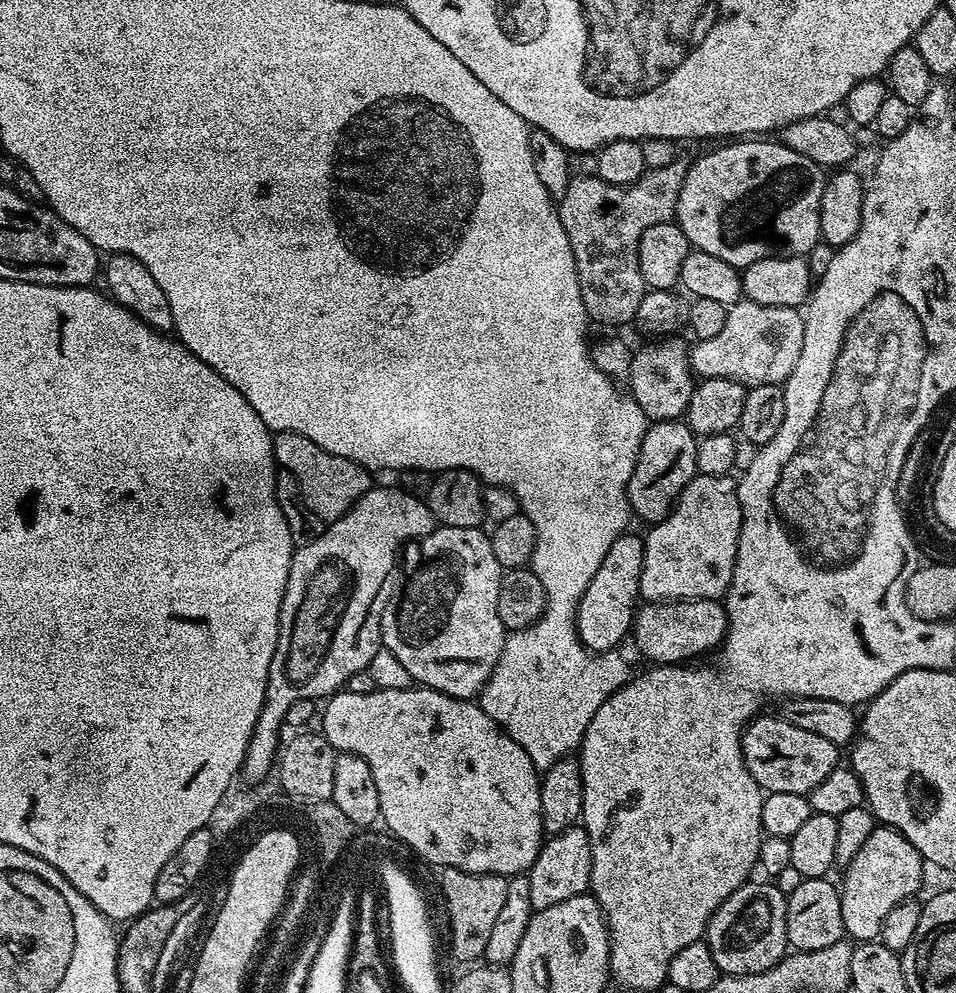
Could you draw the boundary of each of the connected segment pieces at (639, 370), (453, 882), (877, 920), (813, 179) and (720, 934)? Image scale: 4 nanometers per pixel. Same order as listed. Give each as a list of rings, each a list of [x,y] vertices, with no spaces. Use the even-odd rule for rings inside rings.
[[[664,336],[646,343],[642,348],[635,349],[631,355],[630,370],[626,377],[629,393],[638,406],[642,407],[642,412],[646,414],[649,421],[656,423],[658,421],[677,420],[688,408],[689,400],[692,397],[692,392],[695,388],[696,382],[694,373],[691,369],[691,355],[687,343],[684,344],[678,336]]]
[[[444,868],[441,873],[440,892],[444,895],[444,908],[448,911],[452,952],[464,966],[468,966],[484,955],[494,922],[505,905],[509,877],[495,876],[489,872],[464,872],[460,868]]]
[[[878,826],[874,829],[870,838],[862,842],[862,850],[858,850],[851,863],[843,869],[844,884],[839,885],[839,890],[842,902],[842,926],[845,933],[856,942],[877,939],[882,930],[882,922],[886,922],[886,914],[890,914],[890,910],[894,910],[894,906],[898,906],[902,901],[917,895],[916,891],[924,880],[924,868],[926,869],[924,857],[903,834],[887,826]]]
[[[740,138],[735,142],[725,144],[728,144],[725,148],[716,148],[713,152],[698,157],[696,161],[691,161],[688,164],[688,172],[684,175],[682,190],[678,194],[678,206],[674,220],[686,234],[689,245],[697,252],[714,254],[714,258],[722,258],[722,262],[730,262],[730,266],[741,270],[749,268],[762,258],[770,258],[771,256],[807,257],[810,246],[814,246],[820,241],[820,199],[826,179],[825,169],[821,168],[819,164],[810,162],[810,158],[790,150],[785,144],[772,138]]]
[[[775,883],[742,885],[710,918],[706,933],[708,949],[714,954],[714,960],[721,973],[758,974],[770,970],[784,959],[790,945],[786,934],[787,895]]]

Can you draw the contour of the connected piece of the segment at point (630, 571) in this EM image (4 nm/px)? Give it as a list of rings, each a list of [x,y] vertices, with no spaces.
[[[619,536],[610,546],[598,574],[590,578],[586,594],[582,594],[580,605],[576,607],[576,629],[580,640],[588,647],[589,652],[610,652],[619,649],[620,643],[632,630],[632,621],[636,619],[638,605],[641,603],[640,575],[644,561],[644,536]]]

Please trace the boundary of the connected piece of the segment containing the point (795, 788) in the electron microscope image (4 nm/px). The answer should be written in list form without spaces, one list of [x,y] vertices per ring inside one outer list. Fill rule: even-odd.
[[[757,714],[744,728],[740,739],[742,754],[746,768],[750,770],[750,778],[758,782],[765,793],[777,792],[778,794],[802,794],[807,796],[824,781],[826,774],[834,770],[841,763],[841,749],[827,738],[821,738],[799,726],[786,722],[779,714],[764,716]]]

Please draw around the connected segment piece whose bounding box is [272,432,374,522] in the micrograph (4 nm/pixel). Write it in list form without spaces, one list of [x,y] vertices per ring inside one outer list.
[[[277,432],[272,438],[272,456],[283,471],[294,474],[294,482],[302,490],[302,498],[318,518],[331,522],[342,518],[362,494],[366,494],[373,487],[369,469],[363,468],[358,462],[350,458],[342,458],[338,454],[330,454],[330,450],[322,450],[310,438],[302,438],[302,434],[295,432]]]

